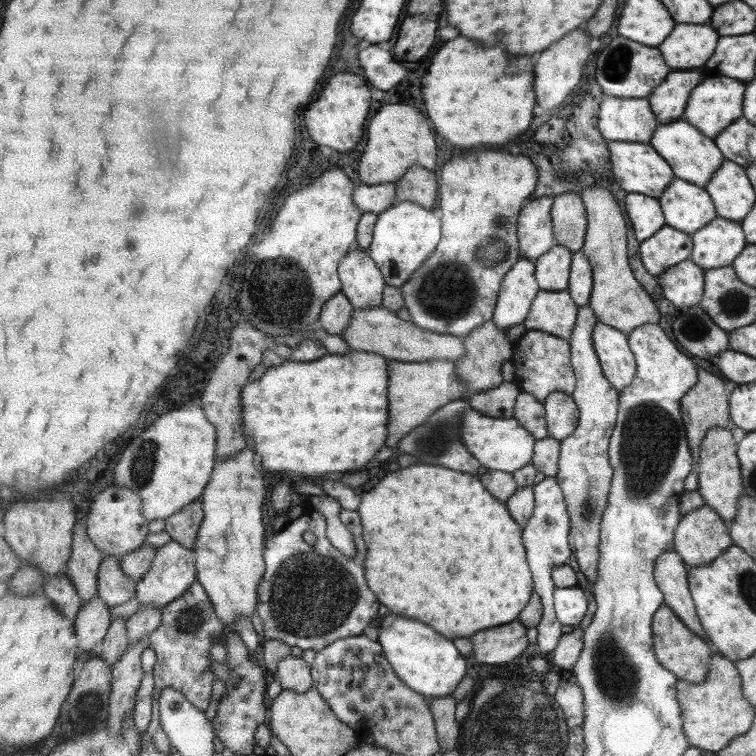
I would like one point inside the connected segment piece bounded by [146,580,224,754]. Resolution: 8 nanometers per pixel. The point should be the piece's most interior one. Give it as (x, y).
(190, 624)

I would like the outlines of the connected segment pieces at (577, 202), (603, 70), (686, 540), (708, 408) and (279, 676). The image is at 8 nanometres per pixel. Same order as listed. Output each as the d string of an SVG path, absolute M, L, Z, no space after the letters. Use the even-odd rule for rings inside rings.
M566 192L556 195L551 217L556 244L572 252L582 251L587 237L587 209L582 194Z
M618 36L606 48L600 50L596 60L596 76L598 84L605 95L616 98L650 98L655 88L667 78L669 67L658 48L640 46L631 39Z
M706 505L682 516L674 539L674 549L688 568L711 564L734 544L730 528Z
M699 368L700 381L694 389L689 390L681 401L683 421L687 423L688 442L695 465L699 462L701 445L710 426L727 428L731 412L728 412L728 396L724 398L724 382L714 374ZM728 414L728 418L726 418Z
M288 655L279 662L276 672L271 675L280 682L283 690L293 690L302 694L313 686L311 665L302 657Z

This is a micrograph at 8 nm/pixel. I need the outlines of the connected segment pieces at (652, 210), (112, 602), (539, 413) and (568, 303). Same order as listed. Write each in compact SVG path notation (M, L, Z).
M627 193L621 204L630 228L640 243L648 241L648 238L653 237L666 224L666 215L662 213L657 198L645 194Z
M104 556L99 566L98 594L110 608L124 604L136 595L137 581L130 578L118 557Z
M520 394L520 402L516 402L515 418L536 440L549 436L545 406L532 394Z
M544 291L539 293L532 303L531 313L523 323L527 330L544 331L569 342L574 332L575 322L578 320L579 310L569 291Z

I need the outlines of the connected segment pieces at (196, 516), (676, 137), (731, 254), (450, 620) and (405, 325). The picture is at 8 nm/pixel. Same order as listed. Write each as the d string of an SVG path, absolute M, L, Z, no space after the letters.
M195 498L189 505L165 520L165 531L174 542L179 542L189 549L193 548L200 525L203 524L203 507L201 498Z
M680 118L670 124L661 124L655 130L649 142L672 166L675 176L699 187L705 187L711 181L713 174L723 165L724 154L719 149L715 139L708 138L685 118Z
M719 216L691 238L694 249L689 260L703 267L705 272L732 267L748 246L743 225Z
M408 466L390 472L362 498L358 514L364 514L364 538L368 538L368 586L380 594L380 602L394 614L420 618L436 626L444 638L466 638L490 626L516 621L533 597L531 568L522 546L522 528L500 500L482 484L478 474L468 476L442 466Z
M383 307L355 310L341 337L354 351L368 351L400 362L424 362L432 359L448 359L455 362L466 350L462 338L424 330L412 321L400 320L396 313Z

